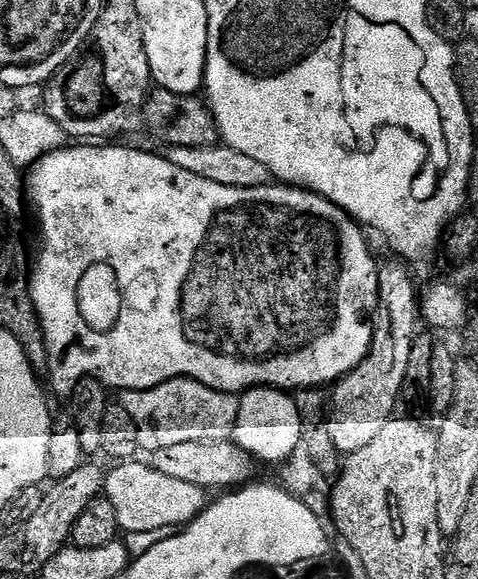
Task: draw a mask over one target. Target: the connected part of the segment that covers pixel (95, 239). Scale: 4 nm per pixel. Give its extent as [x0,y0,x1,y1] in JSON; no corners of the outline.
[27,146,381,396]

